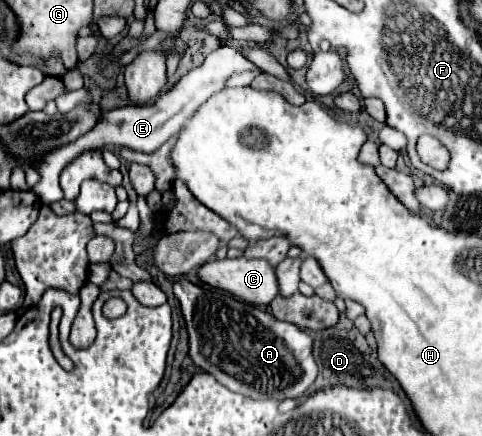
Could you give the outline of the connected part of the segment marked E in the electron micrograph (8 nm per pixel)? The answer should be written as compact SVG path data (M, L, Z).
M219 45L205 57L201 67L183 75L175 83L175 87L169 89L167 93L159 95L159 99L155 99L153 105L119 107L117 111L107 111L97 119L95 127L91 131L87 131L83 137L79 137L79 141L71 141L71 145L63 145L63 149L55 149L55 153L51 153L51 157L47 157L47 161L43 161L43 165L39 165L39 169L35 169L41 175L39 183L35 185L35 193L41 197L41 201L45 205L61 201L64 193L60 187L59 175L73 159L77 159L85 151L99 151L107 145L113 145L113 147L121 145L121 147L127 147L131 151L141 151L141 153L157 151L171 135L175 135L181 129L181 125L187 121L187 117L191 117L199 109L199 105L211 97L211 93L223 89L223 81L231 73L247 71L247 69L255 69L255 65L249 63L235 47Z

